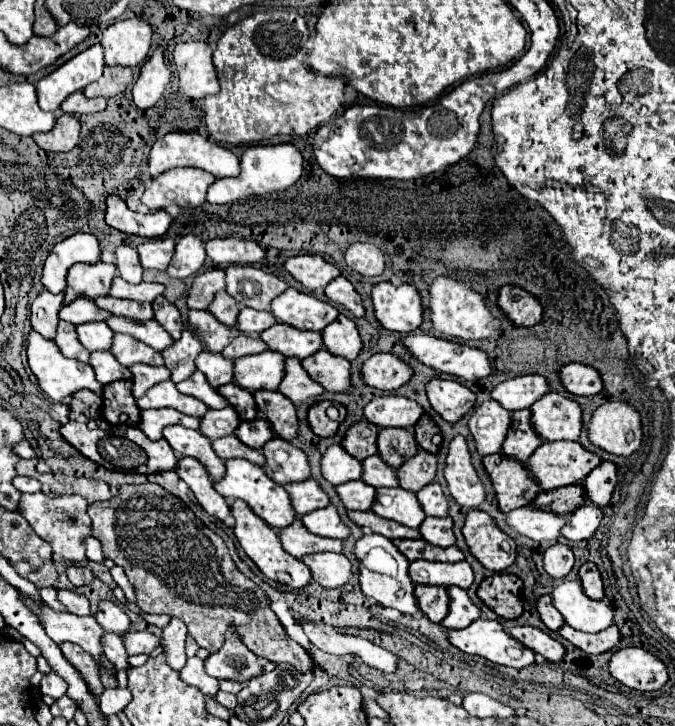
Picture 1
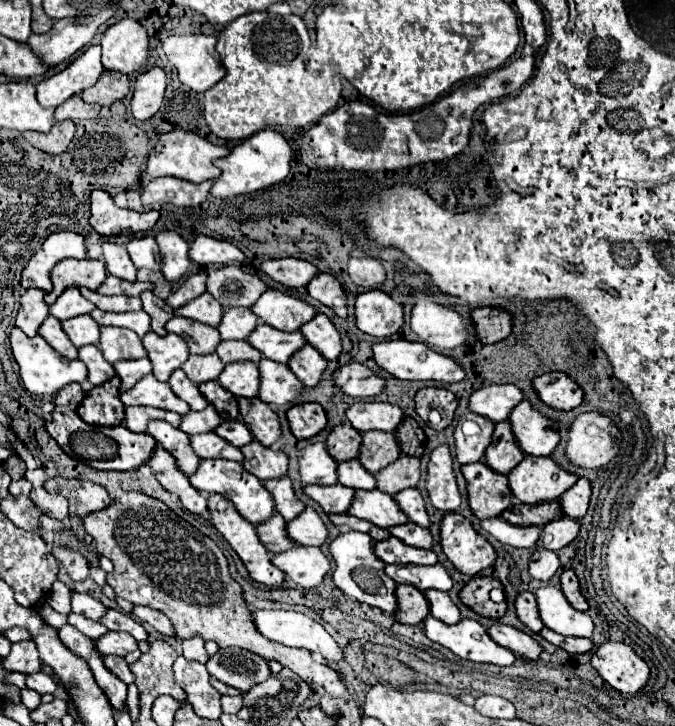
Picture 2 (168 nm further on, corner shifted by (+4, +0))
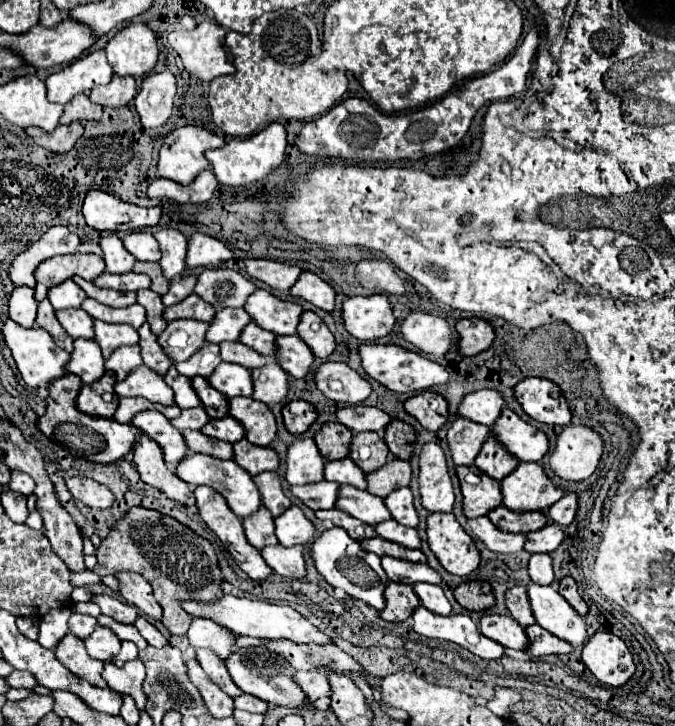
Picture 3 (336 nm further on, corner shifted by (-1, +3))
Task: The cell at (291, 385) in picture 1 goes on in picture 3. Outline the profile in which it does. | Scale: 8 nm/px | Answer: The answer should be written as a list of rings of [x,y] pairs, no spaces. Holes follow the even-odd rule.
[[[272,361],[262,369],[254,369],[252,383],[254,383],[252,397],[266,405],[280,403],[288,393],[288,373],[282,373],[276,361]]]

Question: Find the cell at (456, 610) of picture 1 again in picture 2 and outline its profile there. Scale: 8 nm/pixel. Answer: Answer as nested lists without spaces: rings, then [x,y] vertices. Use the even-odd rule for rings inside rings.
[[[425,590],[425,596],[431,606],[431,616],[445,622],[445,624],[457,624],[463,616],[459,608],[453,604],[451,596],[441,590]]]

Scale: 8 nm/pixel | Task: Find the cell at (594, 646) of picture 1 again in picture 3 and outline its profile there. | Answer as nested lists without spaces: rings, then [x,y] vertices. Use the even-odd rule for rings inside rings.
[[[528,625],[526,629],[528,635],[528,649],[526,653],[530,653],[532,657],[544,657],[544,655],[562,655],[562,653],[572,653],[574,647],[550,633],[546,633],[540,625]]]

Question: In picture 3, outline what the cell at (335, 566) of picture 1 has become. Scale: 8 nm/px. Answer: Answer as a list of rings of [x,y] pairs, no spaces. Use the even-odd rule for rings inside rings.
[[[274,545],[274,547],[264,547],[260,553],[274,573],[292,577],[292,579],[302,579],[306,575],[302,551],[304,551],[304,547],[300,547],[300,545],[298,547]]]

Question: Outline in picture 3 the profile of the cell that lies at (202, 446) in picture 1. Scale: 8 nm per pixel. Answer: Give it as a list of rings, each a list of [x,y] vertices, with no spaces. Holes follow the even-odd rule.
[[[142,411],[130,423],[162,447],[164,461],[166,461],[168,469],[176,469],[178,461],[188,455],[188,449],[186,449],[186,443],[182,441],[180,431],[174,429],[170,425],[170,421],[166,417],[162,417],[162,413]]]

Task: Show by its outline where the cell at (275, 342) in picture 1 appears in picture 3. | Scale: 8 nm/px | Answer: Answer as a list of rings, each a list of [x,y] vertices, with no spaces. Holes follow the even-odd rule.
[[[250,321],[250,323],[242,329],[238,341],[244,343],[246,347],[258,351],[260,355],[274,357],[274,337],[276,337],[276,335],[272,335],[272,333],[264,331],[264,329],[258,329],[258,325],[254,325],[254,321]]]

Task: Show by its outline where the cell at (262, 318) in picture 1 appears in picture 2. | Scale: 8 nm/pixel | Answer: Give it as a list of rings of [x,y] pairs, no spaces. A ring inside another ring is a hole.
[[[229,308],[223,314],[223,320],[219,324],[221,340],[247,340],[249,334],[257,328],[259,318],[253,316],[249,308]]]

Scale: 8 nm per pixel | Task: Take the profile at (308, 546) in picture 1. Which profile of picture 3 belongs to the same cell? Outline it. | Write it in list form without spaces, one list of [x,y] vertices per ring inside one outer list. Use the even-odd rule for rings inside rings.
[[[260,507],[256,513],[244,517],[242,527],[244,527],[244,535],[248,543],[256,549],[278,543],[278,539],[274,537],[274,521],[266,507]]]

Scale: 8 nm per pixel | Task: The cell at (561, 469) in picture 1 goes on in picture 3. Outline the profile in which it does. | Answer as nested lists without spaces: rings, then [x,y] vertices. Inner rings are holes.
[[[518,463],[518,467],[500,481],[502,505],[512,511],[548,511],[562,497],[562,491],[550,483],[538,463]]]

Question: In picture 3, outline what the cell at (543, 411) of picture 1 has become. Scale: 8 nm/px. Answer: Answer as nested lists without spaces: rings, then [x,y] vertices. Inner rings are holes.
[[[502,409],[500,417],[494,421],[492,437],[518,461],[540,461],[548,451],[546,435],[510,409]]]

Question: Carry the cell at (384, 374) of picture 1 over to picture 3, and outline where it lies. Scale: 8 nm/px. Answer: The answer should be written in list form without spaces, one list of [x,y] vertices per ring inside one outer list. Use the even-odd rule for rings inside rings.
[[[322,363],[314,373],[316,387],[332,401],[358,405],[370,395],[370,383],[346,363]]]

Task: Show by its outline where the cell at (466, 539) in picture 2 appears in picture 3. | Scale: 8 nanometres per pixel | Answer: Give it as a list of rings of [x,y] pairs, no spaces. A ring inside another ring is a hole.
[[[430,513],[426,519],[426,537],[430,551],[448,573],[464,577],[478,567],[480,553],[452,513]]]

